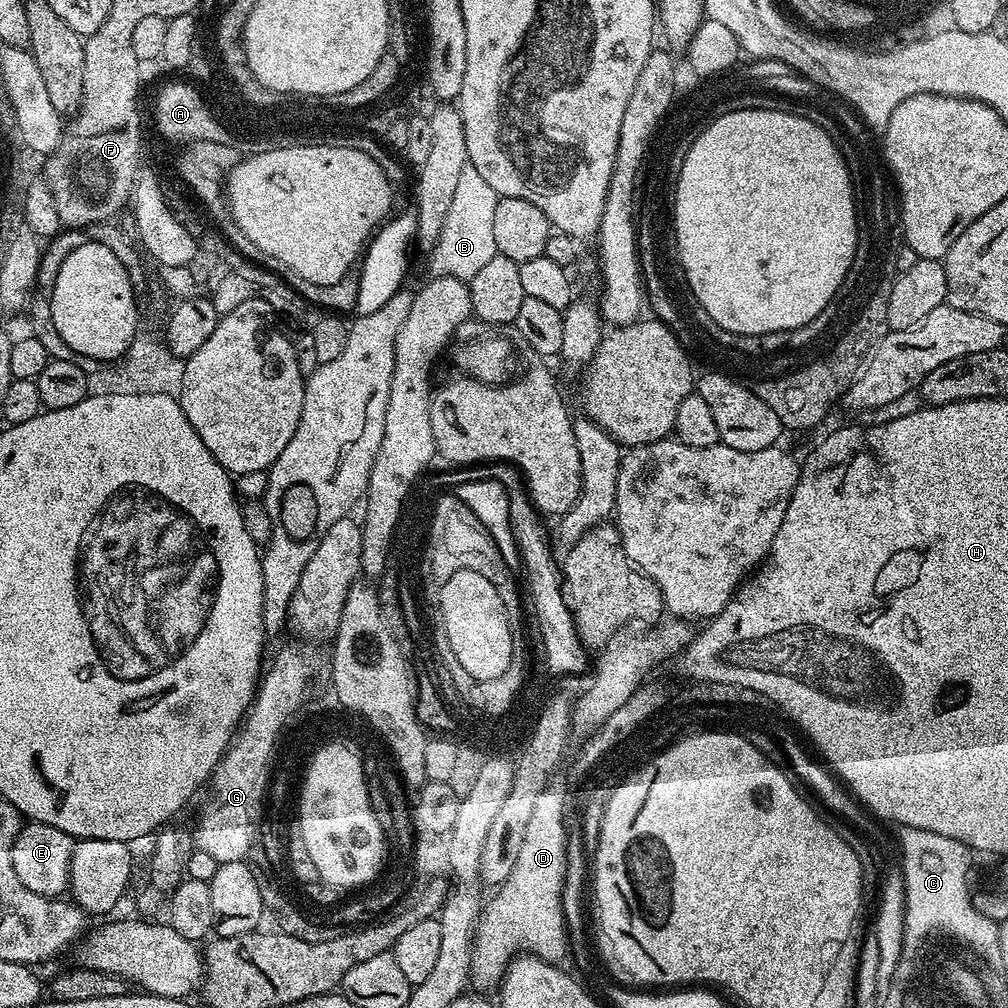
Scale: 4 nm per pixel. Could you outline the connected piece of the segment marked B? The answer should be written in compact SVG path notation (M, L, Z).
M467 164L458 177L446 222L442 222L442 234L430 252L432 257L428 264L435 275L453 276L467 282L478 274L478 270L482 270L482 266L486 266L486 262L490 262L490 258L497 256L494 246L494 206L497 199L496 192L486 186L482 174L478 174L472 164Z

